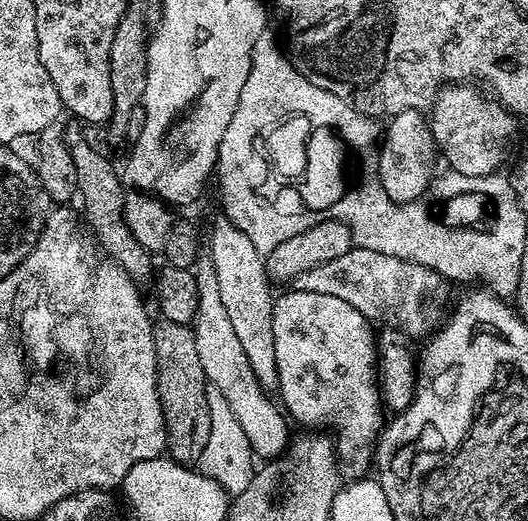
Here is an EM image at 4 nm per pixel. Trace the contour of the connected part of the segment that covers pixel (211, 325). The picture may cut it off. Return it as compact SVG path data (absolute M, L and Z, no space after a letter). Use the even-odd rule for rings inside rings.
M197 263L194 273L197 280L197 310L190 327L194 334L194 346L198 348L198 362L202 362L205 381L218 390L222 404L228 407L227 415L236 420L238 426L242 426L247 447L257 457L283 456L290 443L289 421L274 400L272 405L272 400L268 397L271 395L260 385L258 378L254 378L254 370L250 370L250 362L246 362L246 354L238 343L238 337L234 335L226 306L222 306L218 278L211 263Z

